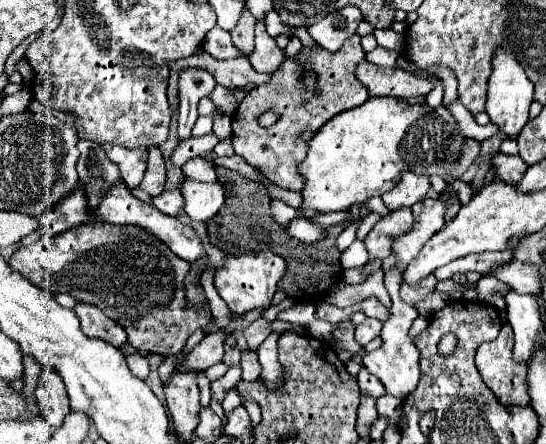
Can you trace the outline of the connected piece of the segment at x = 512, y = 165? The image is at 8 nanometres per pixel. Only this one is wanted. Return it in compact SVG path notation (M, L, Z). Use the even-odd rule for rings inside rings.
M499 153L499 155L493 159L493 171L495 171L495 177L501 177L503 181L519 183L521 177L525 175L527 167L529 167L529 165L525 165L525 161L521 161L519 155L511 157L511 155Z

